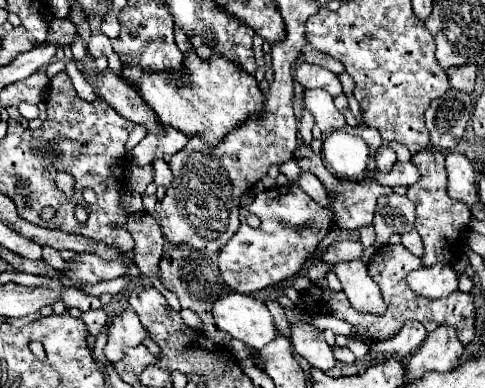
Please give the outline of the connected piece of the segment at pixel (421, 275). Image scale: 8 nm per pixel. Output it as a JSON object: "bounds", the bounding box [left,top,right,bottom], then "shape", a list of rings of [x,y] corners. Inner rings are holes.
{"bounds":[406,264,458,298],"shape":[[[436,264],[430,268],[418,268],[406,278],[412,292],[424,298],[446,298],[458,290],[458,276],[452,268]]]}

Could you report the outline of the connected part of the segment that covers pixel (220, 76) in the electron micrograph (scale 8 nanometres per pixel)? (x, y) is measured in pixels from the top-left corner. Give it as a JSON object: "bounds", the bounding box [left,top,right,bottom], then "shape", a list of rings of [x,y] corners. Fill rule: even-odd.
{"bounds":[120,50,264,146],"shape":[[[194,50],[186,56],[182,86],[176,84],[176,76],[172,76],[172,72],[144,72],[144,68],[136,66],[124,66],[120,78],[136,88],[142,100],[154,108],[162,122],[174,126],[186,136],[198,134],[206,144],[214,146],[226,136],[226,132],[240,126],[248,116],[258,114],[264,104],[264,96],[256,86],[256,78],[246,74],[236,62],[224,56],[200,60]]]}

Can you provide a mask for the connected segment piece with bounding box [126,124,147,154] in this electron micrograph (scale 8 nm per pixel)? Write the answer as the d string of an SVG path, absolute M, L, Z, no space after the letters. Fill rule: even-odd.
M135 124L131 132L128 142L126 143L127 154L136 146L147 134L147 130L143 125Z

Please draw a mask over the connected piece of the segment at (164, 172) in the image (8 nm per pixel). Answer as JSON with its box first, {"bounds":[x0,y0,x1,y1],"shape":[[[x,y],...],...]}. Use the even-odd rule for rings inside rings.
{"bounds":[152,158,172,188],"shape":[[[156,158],[152,166],[154,166],[154,184],[156,184],[156,186],[164,186],[164,188],[168,188],[170,182],[172,182],[172,172],[170,172],[168,164],[166,164],[164,160]]]}

